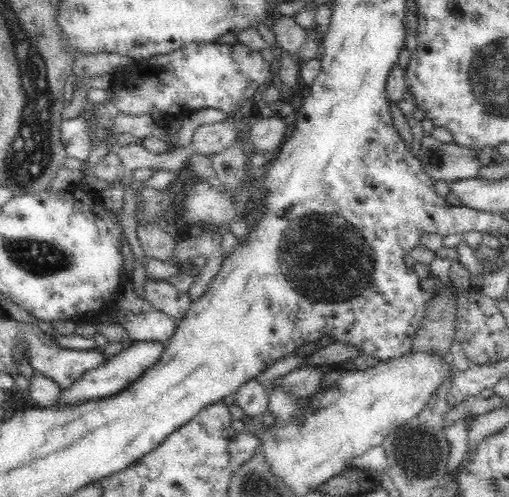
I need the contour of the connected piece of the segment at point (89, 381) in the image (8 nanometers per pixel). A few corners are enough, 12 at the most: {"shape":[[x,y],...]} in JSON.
{"shape":[[166,341],[132,342],[56,404],[112,397],[162,357]]}

